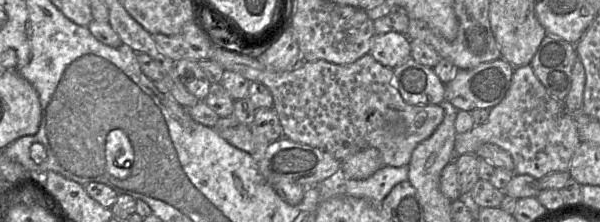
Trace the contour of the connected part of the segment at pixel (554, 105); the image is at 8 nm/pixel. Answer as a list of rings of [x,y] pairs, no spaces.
[[[525,65],[515,67],[505,97],[489,110],[486,123],[474,126],[465,133],[456,133],[454,151],[460,156],[474,154],[484,143],[497,145],[511,155],[515,175],[541,179],[550,173],[568,172],[581,141],[572,115],[564,103],[552,98],[531,66]]]

